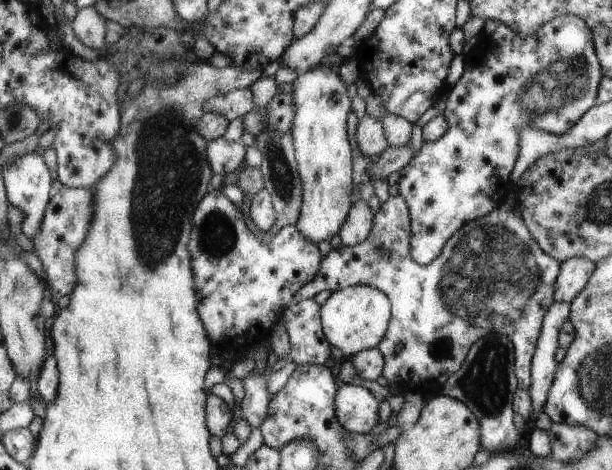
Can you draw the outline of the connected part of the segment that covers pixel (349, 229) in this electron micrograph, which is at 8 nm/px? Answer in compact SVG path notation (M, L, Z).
M358 200L348 208L341 228L338 230L341 245L353 246L368 237L373 215L367 203Z

